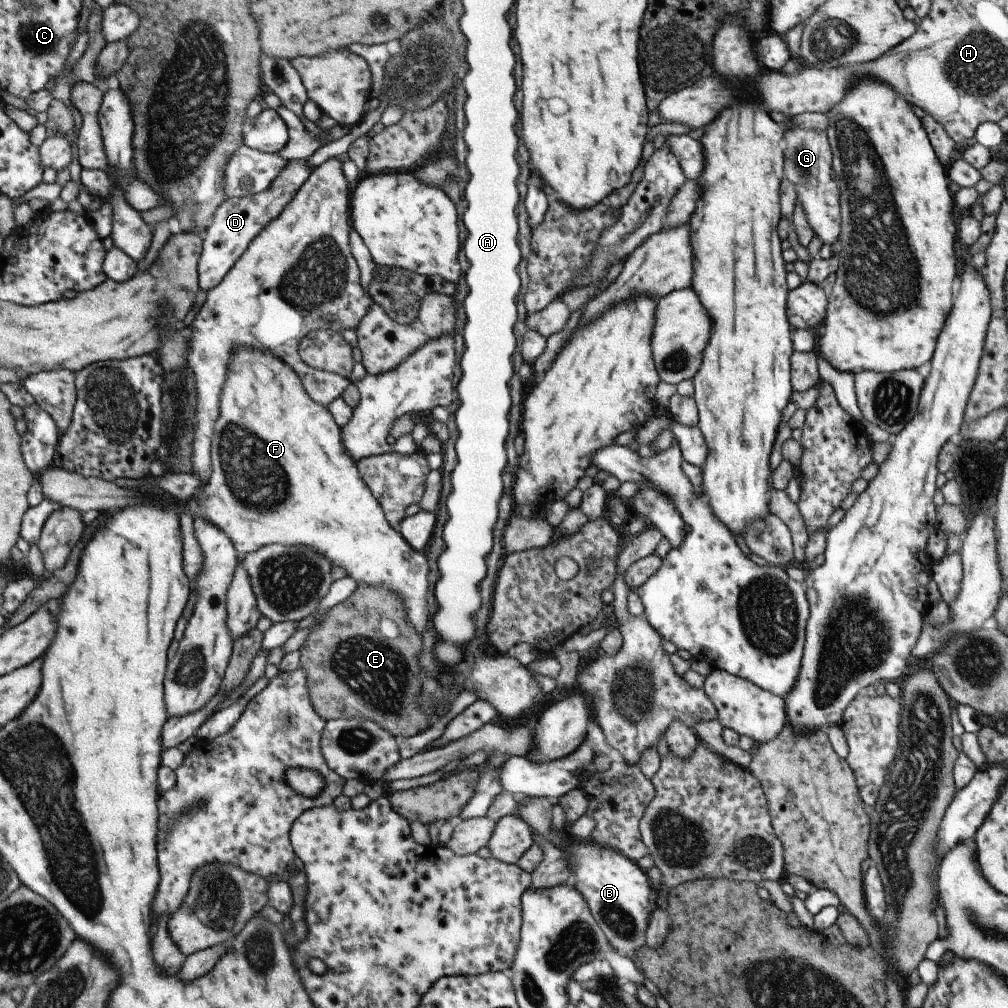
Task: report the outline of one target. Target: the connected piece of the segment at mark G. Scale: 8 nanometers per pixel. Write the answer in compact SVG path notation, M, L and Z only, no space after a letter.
M799 129L785 130L782 136L783 176L793 183L796 198L806 214L806 221L814 236L818 236L822 244L833 244L840 233L839 189L832 174L832 154L826 132Z

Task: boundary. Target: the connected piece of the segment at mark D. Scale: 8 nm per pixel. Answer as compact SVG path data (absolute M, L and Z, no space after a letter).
M307 158L288 160L286 167L277 173L264 191L243 198L225 198L219 204L202 238L203 260L199 260L199 288L201 290L209 290L215 284L219 284L221 278L230 271L235 261L247 248L251 239L285 208L312 170L306 160Z

